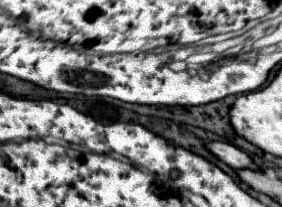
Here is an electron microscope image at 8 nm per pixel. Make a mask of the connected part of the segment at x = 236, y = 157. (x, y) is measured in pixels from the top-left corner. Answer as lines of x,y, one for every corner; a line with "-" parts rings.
203,141
203,143
209,153
213,153
217,159
221,159
223,163
227,163
233,169
247,169
247,167
259,169
245,151
241,151
239,147
235,147
231,143
225,143
225,141

